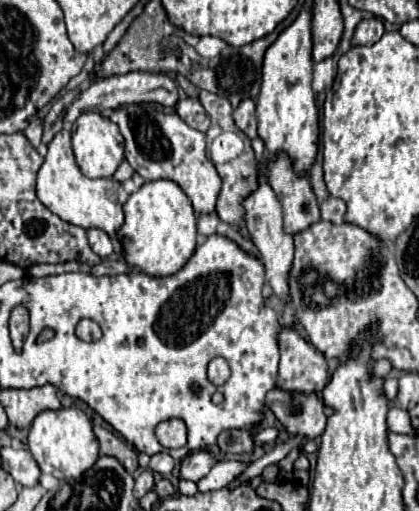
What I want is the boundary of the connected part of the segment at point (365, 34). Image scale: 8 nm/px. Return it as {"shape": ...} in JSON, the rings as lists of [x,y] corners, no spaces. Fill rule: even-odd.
{"shape":[[[379,17],[363,19],[353,35],[353,45],[375,45],[383,37],[383,21]]]}

